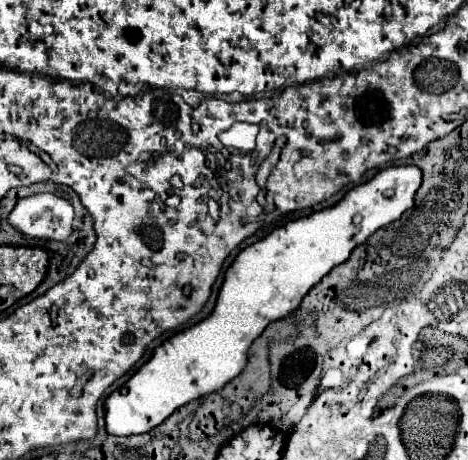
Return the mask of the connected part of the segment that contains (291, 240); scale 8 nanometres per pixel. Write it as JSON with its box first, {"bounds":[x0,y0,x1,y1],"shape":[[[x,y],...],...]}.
{"bounds":[105,166,421,436],"shape":[[[391,166],[381,170],[375,178],[369,182],[351,188],[341,202],[337,202],[331,208],[325,208],[321,212],[315,212],[311,216],[293,220],[285,224],[283,228],[275,228],[267,238],[247,246],[239,256],[235,258],[233,266],[225,272],[225,282],[219,290],[217,306],[215,310],[201,320],[199,324],[173,334],[169,340],[165,340],[161,346],[155,348],[149,362],[145,362],[125,384],[125,390],[115,390],[105,400],[105,422],[109,434],[129,436],[129,434],[145,434],[159,426],[165,418],[169,418],[177,408],[199,400],[207,394],[219,392],[229,380],[237,378],[243,368],[247,366],[247,350],[251,344],[261,336],[261,332],[275,320],[287,318],[291,312],[295,312],[305,298],[305,294],[319,284],[335,266],[343,264],[353,248],[359,244],[365,244],[367,238],[391,222],[399,220],[405,210],[413,206],[413,196],[417,188],[421,186],[421,170],[417,166]]]}

